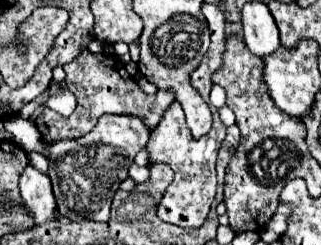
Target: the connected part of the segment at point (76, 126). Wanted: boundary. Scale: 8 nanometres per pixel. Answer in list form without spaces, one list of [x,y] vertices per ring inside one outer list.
[[[81,52],[75,60],[65,64],[65,84],[67,88],[75,94],[77,98],[77,108],[71,116],[63,118],[57,112],[43,108],[41,114],[35,118],[35,126],[43,134],[43,140],[53,144],[59,140],[75,140],[85,136],[87,132],[93,130],[97,124],[99,116],[103,114],[133,114],[145,120],[149,128],[155,128],[167,110],[167,106],[175,100],[169,90],[161,90],[153,96],[147,96],[139,84],[125,72],[125,66],[119,62],[117,56],[113,54],[91,54],[91,52]]]

